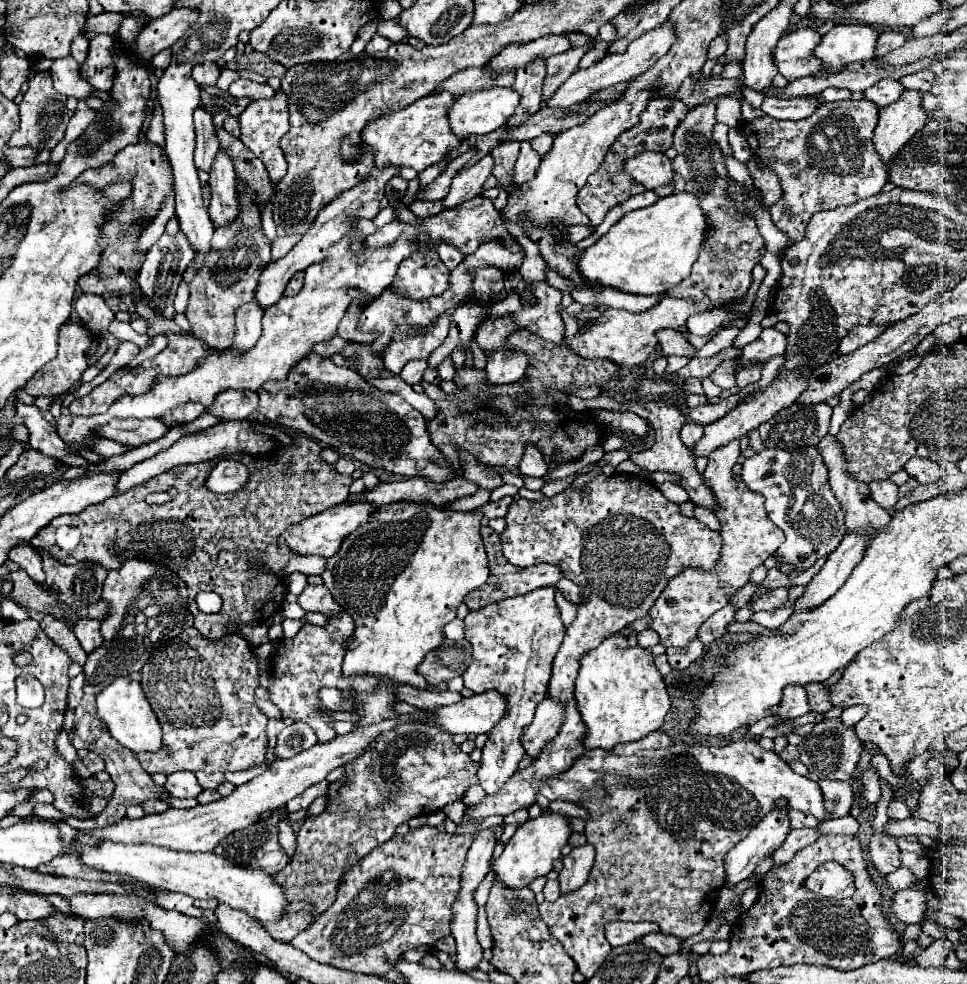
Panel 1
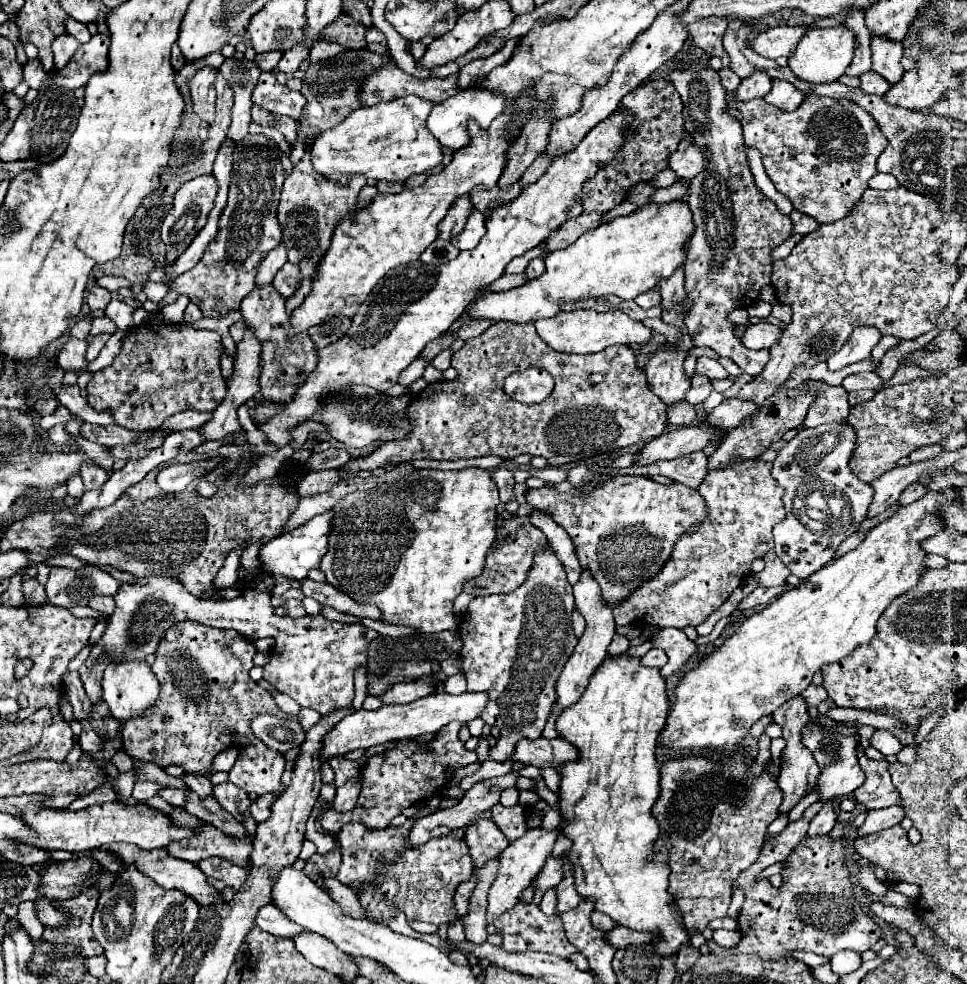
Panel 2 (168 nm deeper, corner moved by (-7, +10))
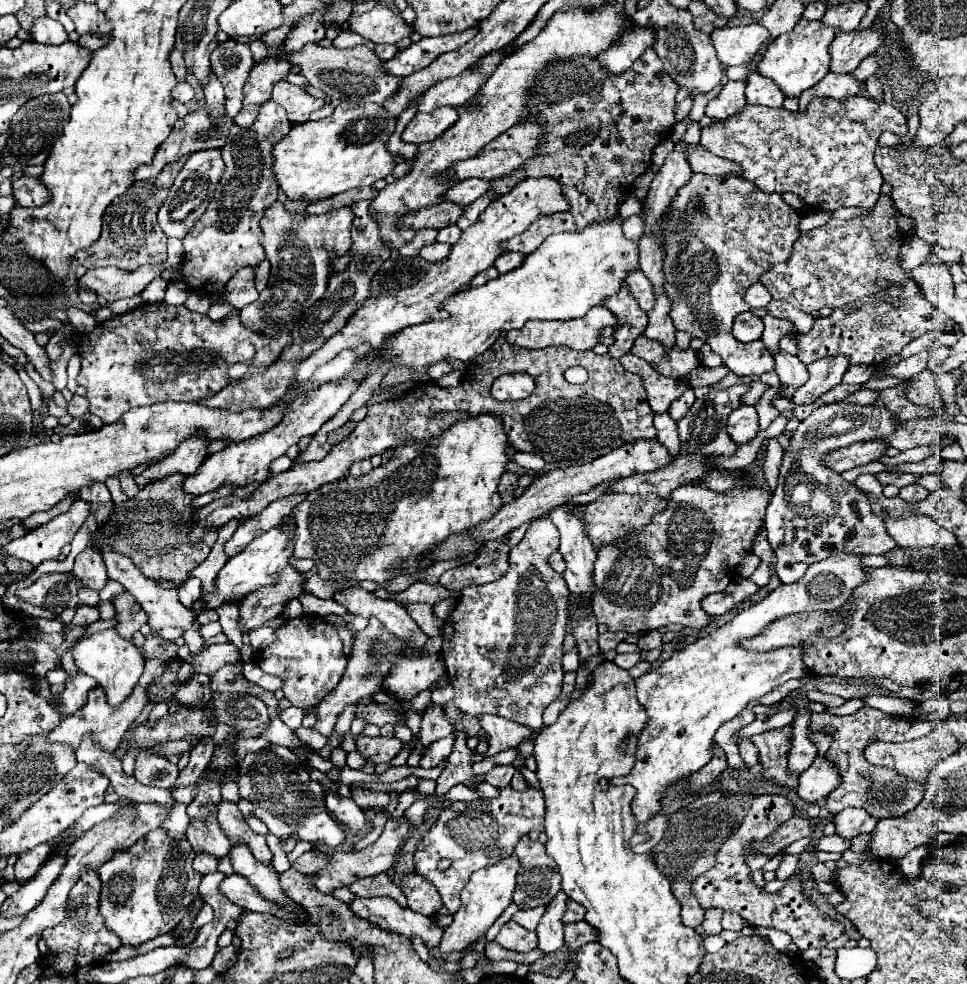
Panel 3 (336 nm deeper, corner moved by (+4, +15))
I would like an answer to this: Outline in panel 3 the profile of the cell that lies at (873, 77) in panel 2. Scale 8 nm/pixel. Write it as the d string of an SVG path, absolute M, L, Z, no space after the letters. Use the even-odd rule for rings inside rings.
M826 74L822 82L818 82L816 86L812 86L810 90L802 92L802 96L798 98L798 112L806 112L806 106L814 100L814 98L834 98L834 100L844 100L848 96L858 94L860 90L860 82L856 78L852 78L852 74L846 76L834 76L834 74Z

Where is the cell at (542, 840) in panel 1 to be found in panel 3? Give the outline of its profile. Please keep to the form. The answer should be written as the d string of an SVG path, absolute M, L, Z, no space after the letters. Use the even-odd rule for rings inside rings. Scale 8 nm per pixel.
M508 856L508 858L500 860L498 864L482 868L470 876L470 882L462 890L462 906L452 916L454 922L442 934L442 940L438 946L442 954L460 952L460 950L466 950L466 948L474 946L476 942L480 942L480 938L488 932L488 928L494 924L494 920L512 902L512 894L514 894L514 886L516 886L516 872L518 872L518 858Z

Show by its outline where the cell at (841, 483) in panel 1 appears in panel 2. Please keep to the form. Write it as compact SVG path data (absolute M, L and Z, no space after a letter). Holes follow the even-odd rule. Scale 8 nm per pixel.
M807 381L807 383L811 387L819 387L821 393L817 401L809 407L803 425L815 427L821 423L847 423L847 417L849 417L847 391L843 387L831 387L819 381Z

